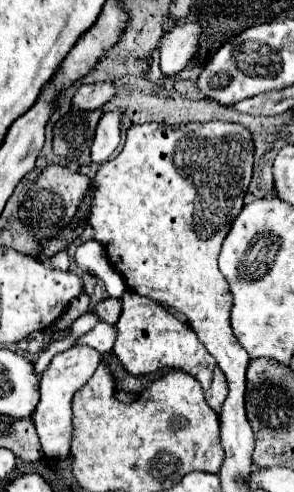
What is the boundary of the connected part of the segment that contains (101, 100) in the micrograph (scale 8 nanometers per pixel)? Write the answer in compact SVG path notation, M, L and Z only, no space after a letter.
M95 82L95 84L83 84L75 96L73 106L81 110L95 110L105 106L115 96L115 84L113 82Z

